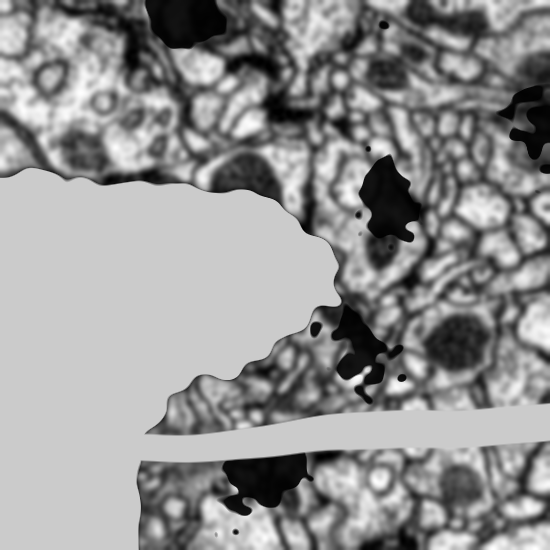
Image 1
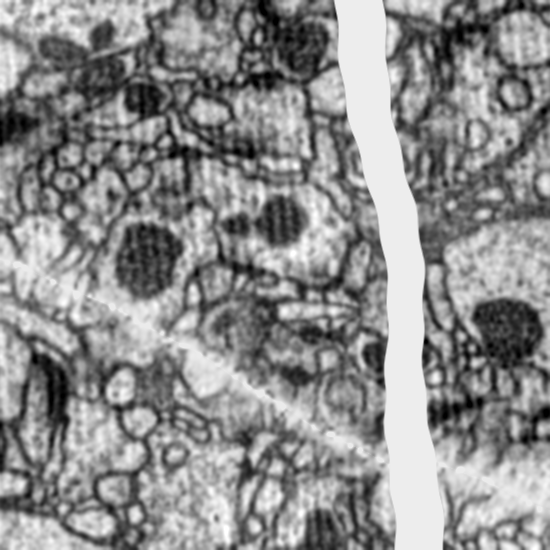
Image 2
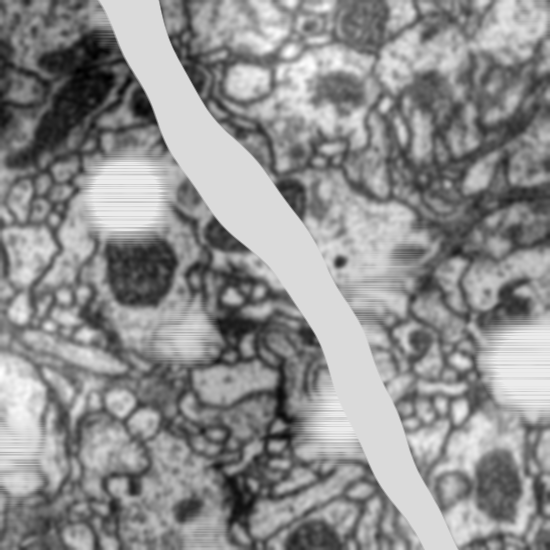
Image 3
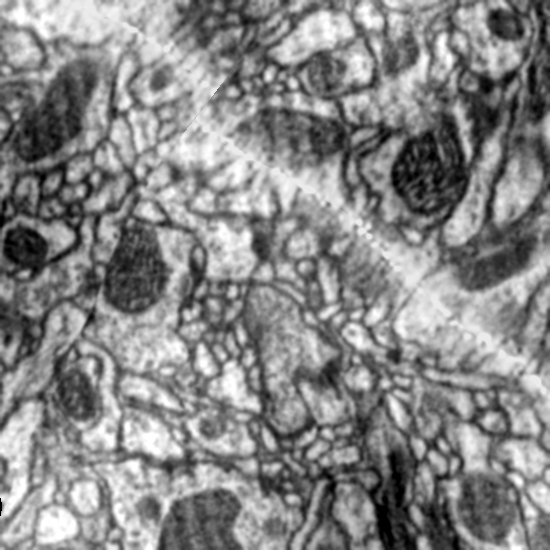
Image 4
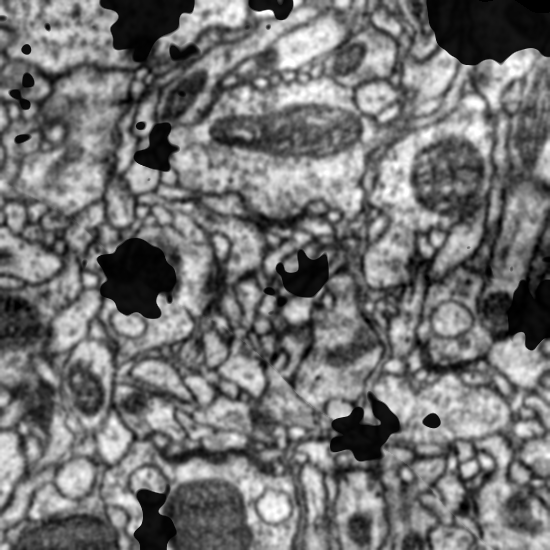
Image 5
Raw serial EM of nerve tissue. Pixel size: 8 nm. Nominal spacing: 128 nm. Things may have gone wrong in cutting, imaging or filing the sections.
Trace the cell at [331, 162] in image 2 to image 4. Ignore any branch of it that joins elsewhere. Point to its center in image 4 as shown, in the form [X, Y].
[304, 243]

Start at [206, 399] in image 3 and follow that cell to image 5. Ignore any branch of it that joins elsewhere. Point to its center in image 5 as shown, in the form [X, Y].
[247, 372]

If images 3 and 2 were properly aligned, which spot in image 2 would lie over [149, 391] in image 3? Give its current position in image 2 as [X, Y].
[143, 383]

